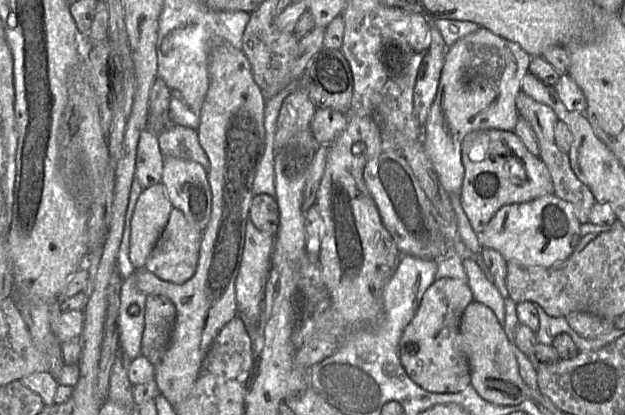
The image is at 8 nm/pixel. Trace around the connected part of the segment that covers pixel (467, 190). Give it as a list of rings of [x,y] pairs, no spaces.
[[[484,129],[470,132],[462,141],[461,159],[464,179],[459,198],[463,211],[477,234],[484,231],[501,207],[554,194],[547,166],[539,156],[528,151],[514,131]]]

